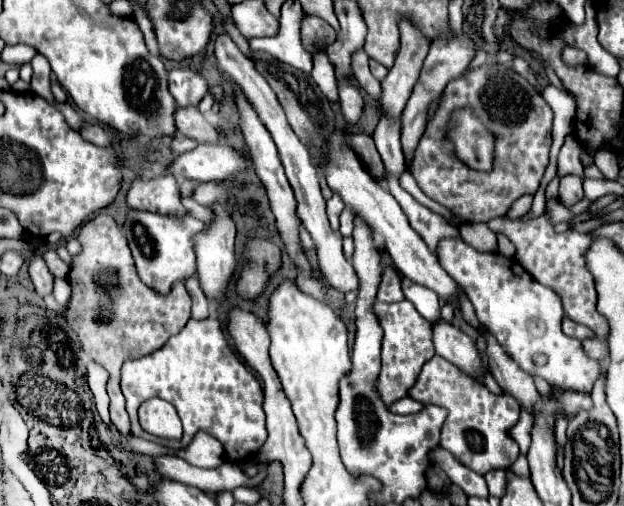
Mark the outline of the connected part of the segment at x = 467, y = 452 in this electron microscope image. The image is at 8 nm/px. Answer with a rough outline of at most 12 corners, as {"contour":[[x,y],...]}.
{"contour":[[433,356],[409,396],[447,410],[439,444],[509,470],[519,404]]}

